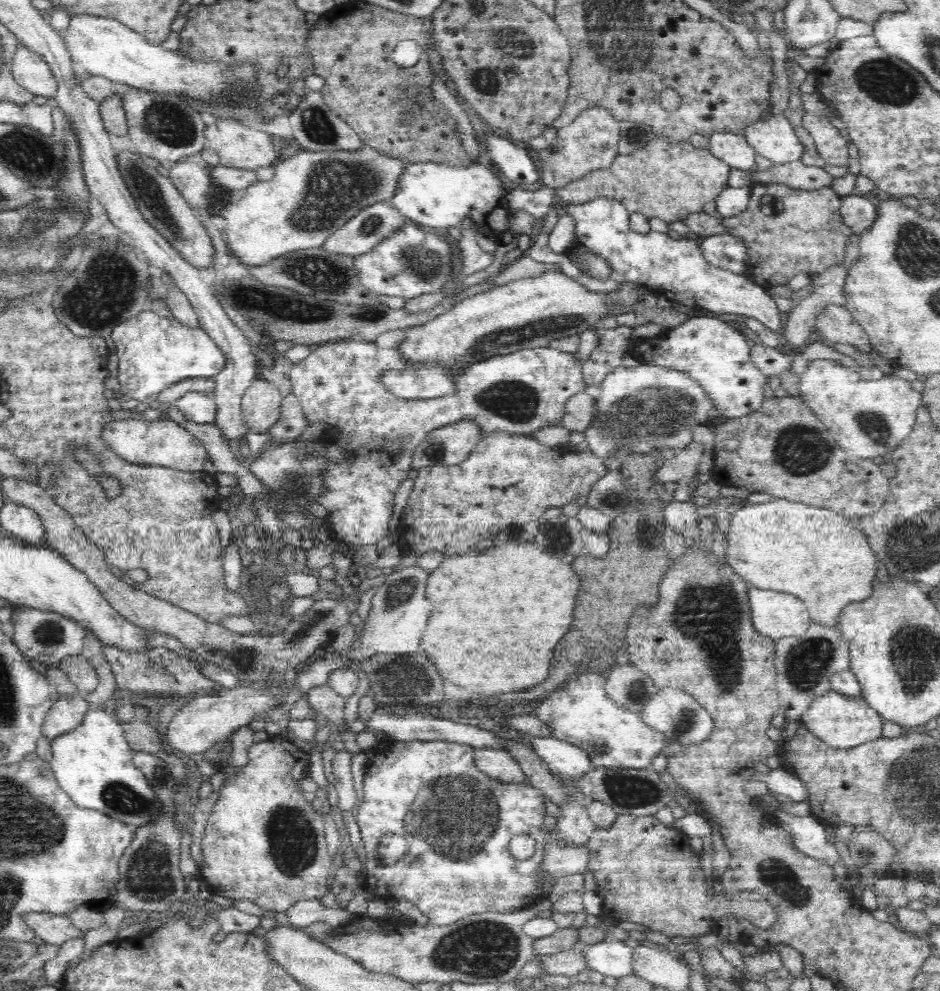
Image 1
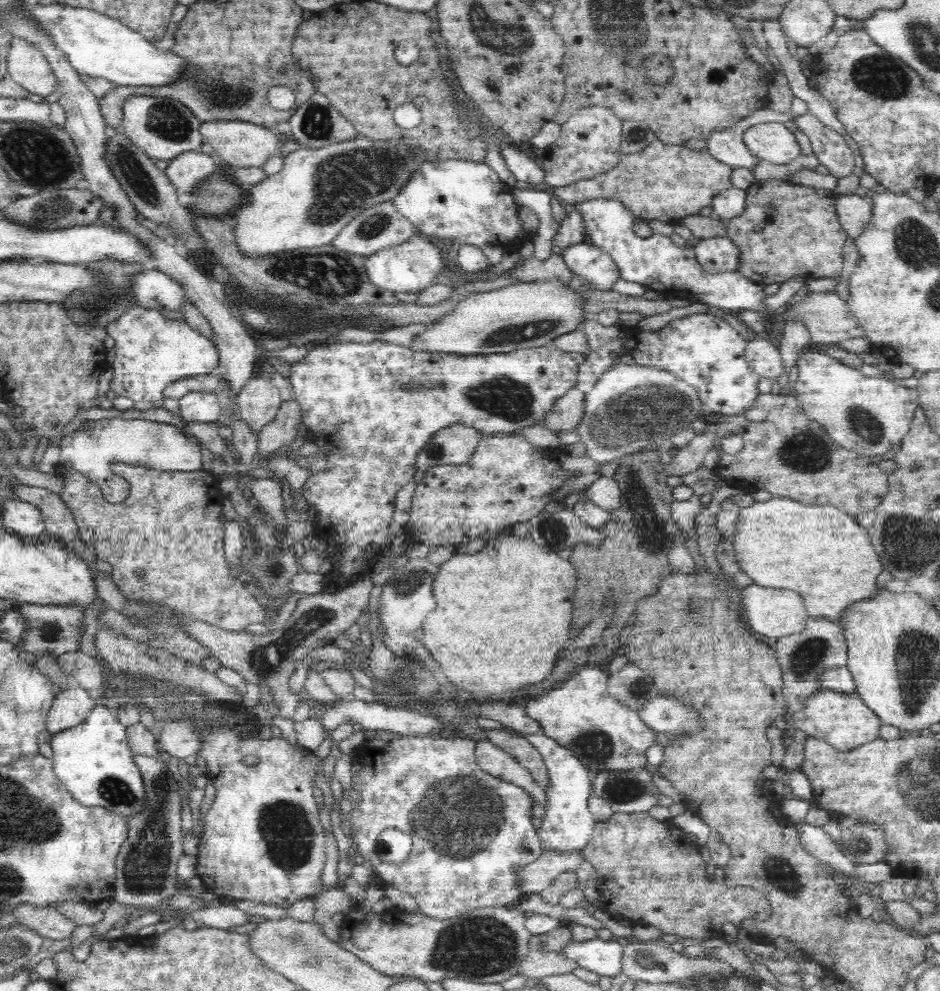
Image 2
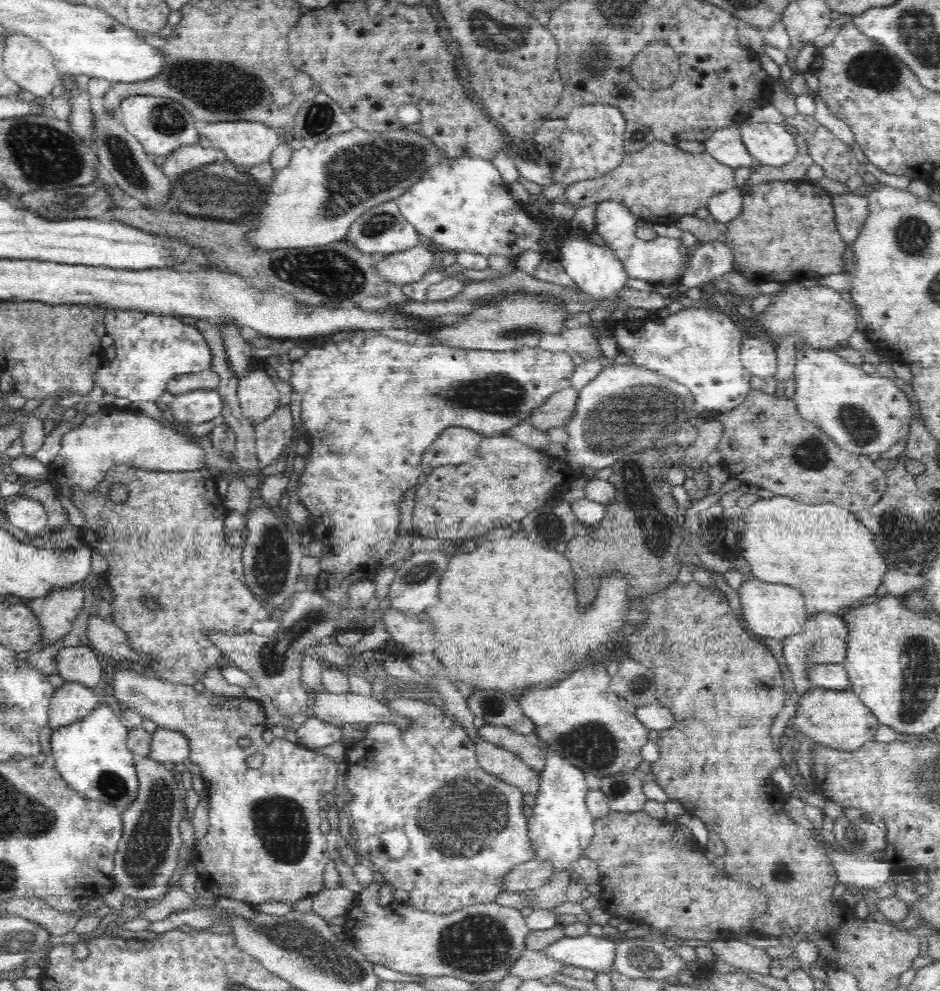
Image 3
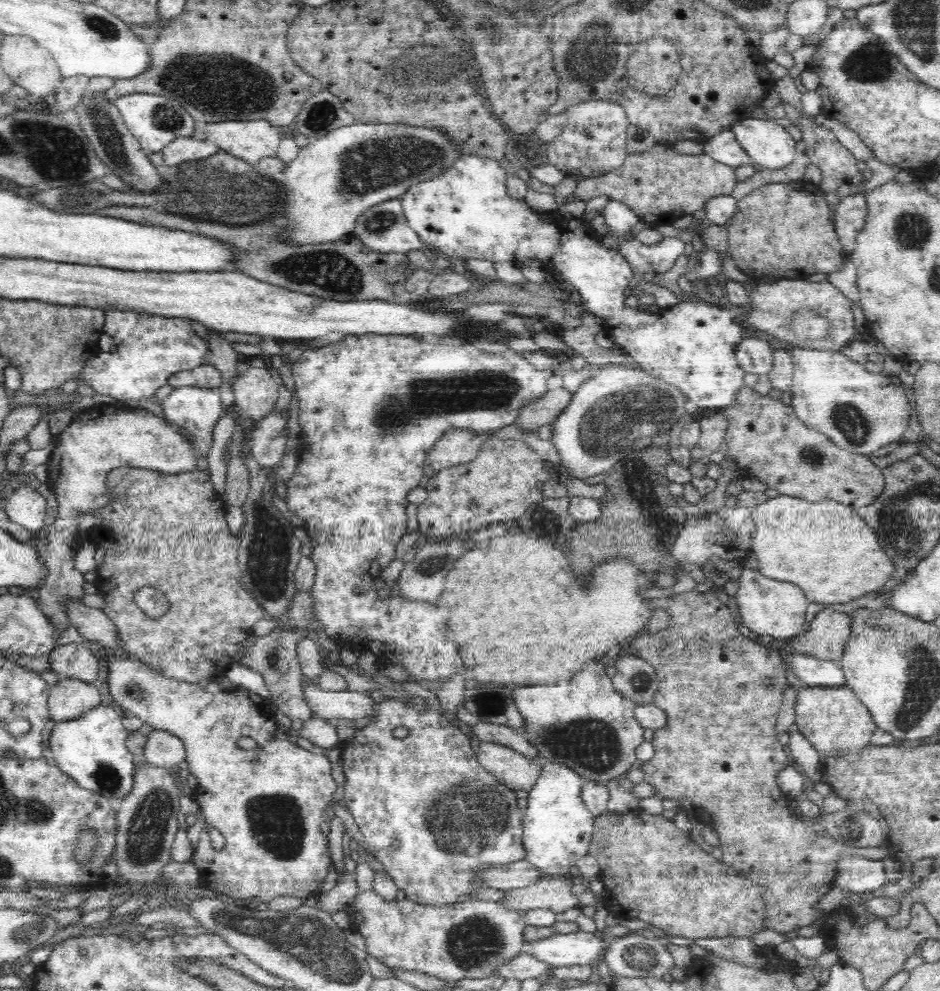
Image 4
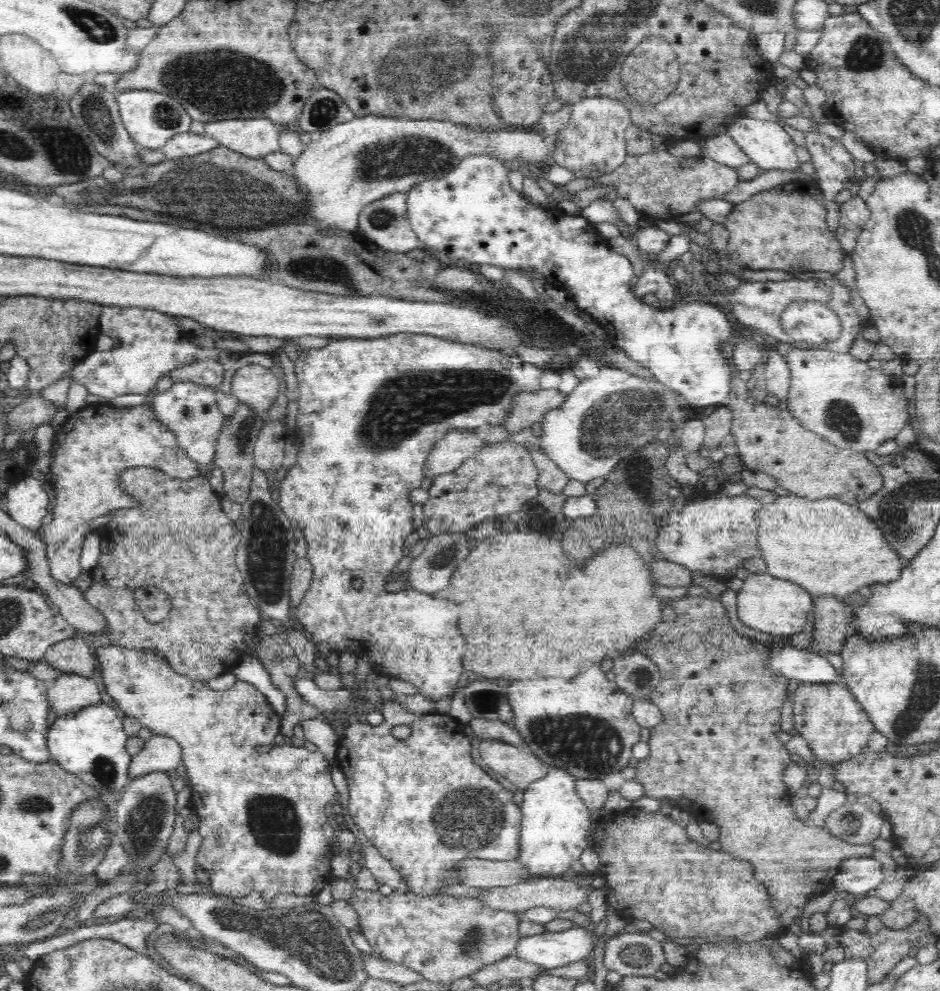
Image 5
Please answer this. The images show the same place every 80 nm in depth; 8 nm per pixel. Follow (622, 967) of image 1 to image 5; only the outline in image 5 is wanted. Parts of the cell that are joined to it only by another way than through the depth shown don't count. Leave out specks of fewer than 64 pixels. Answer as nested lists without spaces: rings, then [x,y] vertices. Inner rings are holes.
[[[576,927],[562,932],[520,937],[513,954],[548,971],[577,960],[589,960],[595,943],[593,934]]]

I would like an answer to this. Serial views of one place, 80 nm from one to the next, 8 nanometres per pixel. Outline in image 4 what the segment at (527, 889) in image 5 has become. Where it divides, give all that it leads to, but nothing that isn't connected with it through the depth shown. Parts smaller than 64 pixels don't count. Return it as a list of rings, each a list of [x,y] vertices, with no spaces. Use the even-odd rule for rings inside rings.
[[[562,877],[542,878],[530,886],[504,891],[502,900],[497,903],[520,912],[541,908],[561,913],[579,907],[572,885],[573,882]]]

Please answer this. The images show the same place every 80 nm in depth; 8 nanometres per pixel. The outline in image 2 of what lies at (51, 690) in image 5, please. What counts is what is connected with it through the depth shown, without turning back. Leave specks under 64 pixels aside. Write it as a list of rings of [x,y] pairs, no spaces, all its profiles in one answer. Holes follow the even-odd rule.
[[[70,688],[60,691],[49,711],[46,729],[55,735],[60,731],[79,726],[87,720],[88,714],[100,702],[93,697],[93,693],[80,688]]]

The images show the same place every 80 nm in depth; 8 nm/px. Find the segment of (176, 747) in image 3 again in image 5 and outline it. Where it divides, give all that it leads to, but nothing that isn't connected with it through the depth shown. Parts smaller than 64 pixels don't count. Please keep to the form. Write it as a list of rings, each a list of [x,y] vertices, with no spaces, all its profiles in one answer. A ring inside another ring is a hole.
[[[153,734],[144,748],[131,756],[128,779],[134,781],[150,772],[164,771],[172,774],[182,763],[182,755],[181,746],[176,740],[166,735]]]

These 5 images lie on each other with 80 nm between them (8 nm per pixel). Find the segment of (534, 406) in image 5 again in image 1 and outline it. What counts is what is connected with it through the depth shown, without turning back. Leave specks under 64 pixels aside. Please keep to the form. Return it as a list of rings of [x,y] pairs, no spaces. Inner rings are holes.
[[[585,391],[577,392],[565,402],[562,418],[557,425],[566,430],[584,432],[595,417],[595,398]]]

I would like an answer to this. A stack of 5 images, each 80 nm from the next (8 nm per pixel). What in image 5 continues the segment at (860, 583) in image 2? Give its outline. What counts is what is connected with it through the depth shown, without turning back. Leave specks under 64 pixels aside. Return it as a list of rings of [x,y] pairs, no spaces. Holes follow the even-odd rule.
[[[798,495],[778,496],[773,503],[766,503],[755,514],[758,525],[758,547],[773,577],[798,583],[813,598],[836,597],[844,599],[852,592],[866,591],[870,584],[892,582],[901,576],[902,559],[886,541],[878,525],[859,509],[836,497],[810,500]]]

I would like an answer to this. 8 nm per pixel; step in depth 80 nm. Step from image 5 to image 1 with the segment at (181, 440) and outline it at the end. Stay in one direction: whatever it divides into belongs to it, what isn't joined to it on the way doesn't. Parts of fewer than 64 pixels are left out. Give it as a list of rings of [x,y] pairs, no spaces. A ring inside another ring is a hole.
[[[187,392],[175,403],[184,417],[192,422],[210,424],[216,420],[217,408],[213,393]]]

